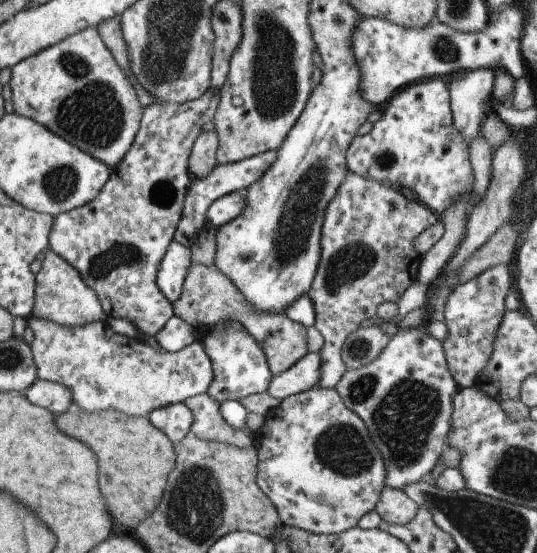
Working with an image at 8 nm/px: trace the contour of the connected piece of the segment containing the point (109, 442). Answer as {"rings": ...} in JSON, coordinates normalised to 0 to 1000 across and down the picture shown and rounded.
{"rings":[[[136,731],[117,747],[101,752],[102,769],[112,781],[134,788],[171,810],[182,828],[182,882],[197,904],[201,926],[212,948],[233,951],[242,964],[272,933],[279,933],[302,901],[313,857],[328,835],[324,805],[313,792],[287,774],[270,752],[242,752],[229,745],[175,743],[162,747]]]}

